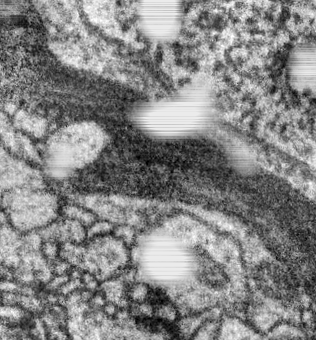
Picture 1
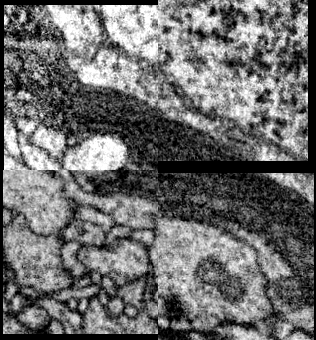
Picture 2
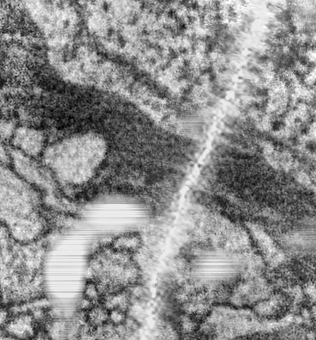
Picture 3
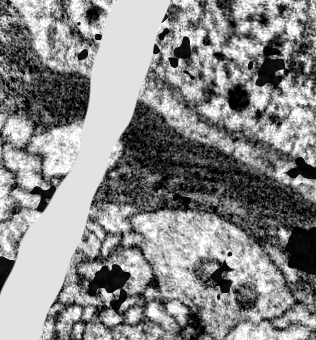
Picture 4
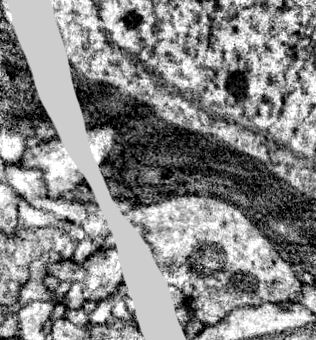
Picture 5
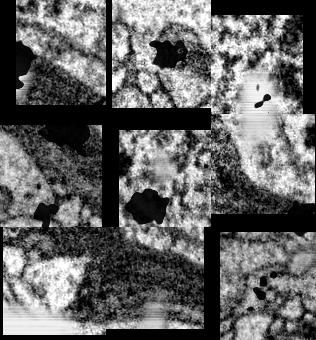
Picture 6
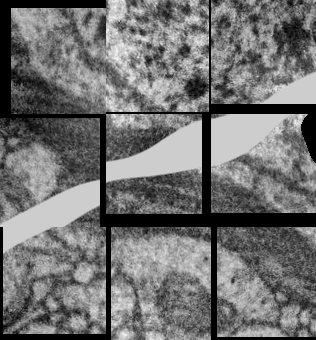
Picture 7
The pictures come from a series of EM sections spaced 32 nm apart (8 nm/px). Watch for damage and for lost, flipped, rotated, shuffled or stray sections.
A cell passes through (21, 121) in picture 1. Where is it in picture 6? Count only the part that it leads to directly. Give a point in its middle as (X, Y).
(13, 259)

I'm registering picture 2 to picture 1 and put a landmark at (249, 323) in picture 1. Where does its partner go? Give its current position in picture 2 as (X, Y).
(265, 334)

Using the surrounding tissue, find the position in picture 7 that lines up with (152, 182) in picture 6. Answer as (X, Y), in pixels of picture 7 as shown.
(126, 37)

